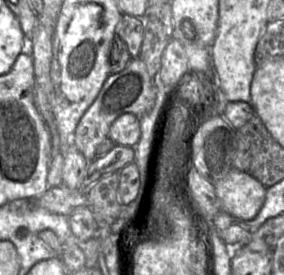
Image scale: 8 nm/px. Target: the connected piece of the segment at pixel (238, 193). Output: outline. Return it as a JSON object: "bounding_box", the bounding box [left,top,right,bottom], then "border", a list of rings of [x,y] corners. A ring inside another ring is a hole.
{"bounding_box":[214,168,267,220],"border":[[[236,168],[214,186],[220,210],[241,220],[255,218],[265,202],[267,187]]]}

